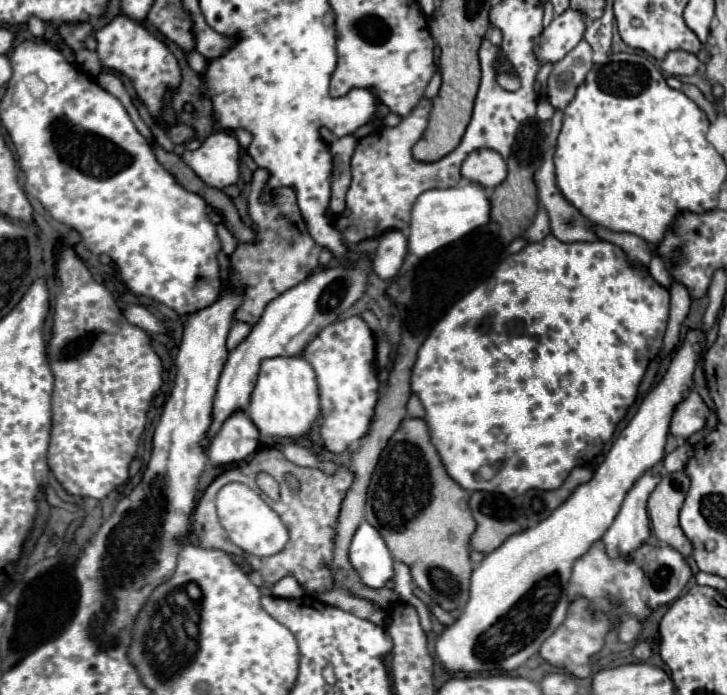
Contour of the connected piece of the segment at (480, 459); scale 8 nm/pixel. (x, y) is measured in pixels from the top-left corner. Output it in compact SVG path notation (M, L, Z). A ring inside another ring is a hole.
M548 234L542 242L530 242L520 252L508 256L492 276L484 280L464 298L460 298L442 320L434 324L428 338L424 340L416 366L412 370L412 392L420 398L426 408L426 424L430 428L432 444L436 446L446 472L454 478L464 490L486 490L498 492L504 496L520 496L530 488L538 490L556 490L562 486L566 476L574 466L588 464L598 456L604 444L612 438L616 424L624 418L626 410L636 400L638 386L652 358L658 356L662 348L662 338L666 332L670 310L670 292L662 288L642 266L630 266L626 254L610 242L576 242L564 244ZM508 320L524 320L524 332L530 336L510 336L504 328Z

